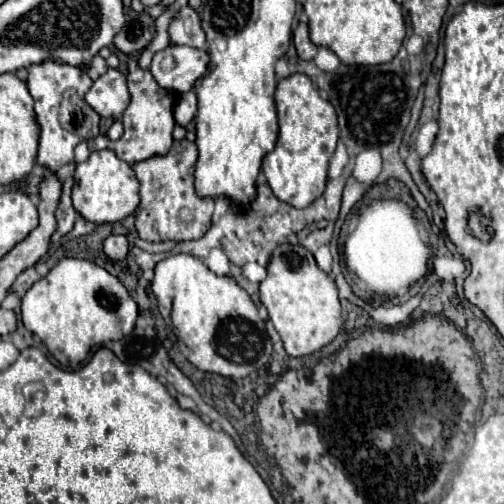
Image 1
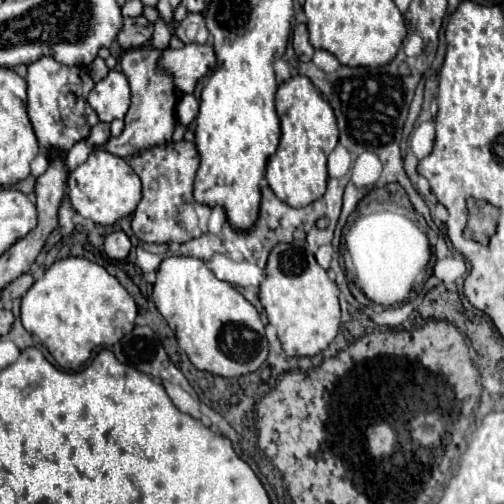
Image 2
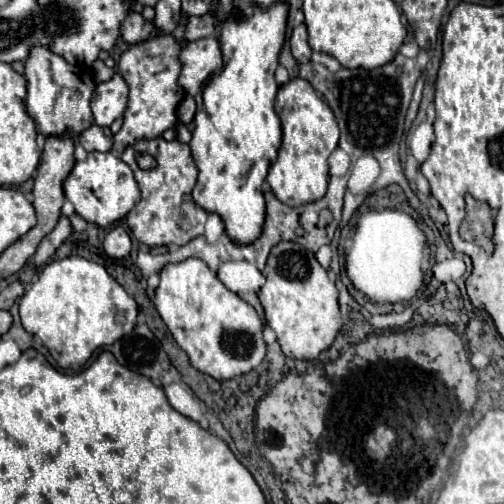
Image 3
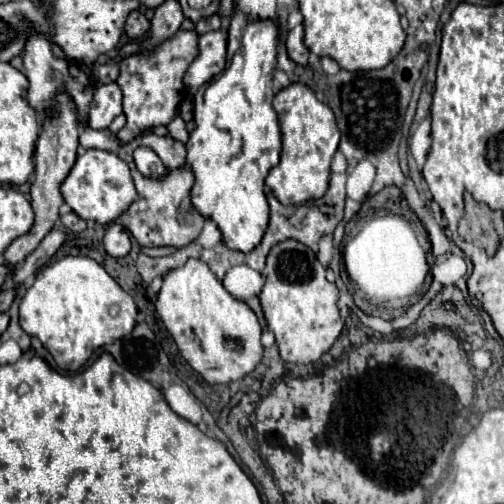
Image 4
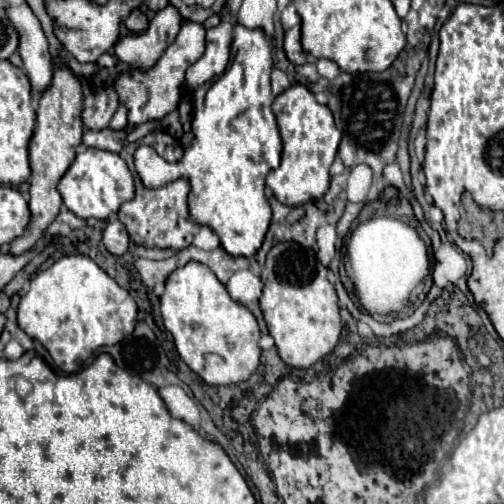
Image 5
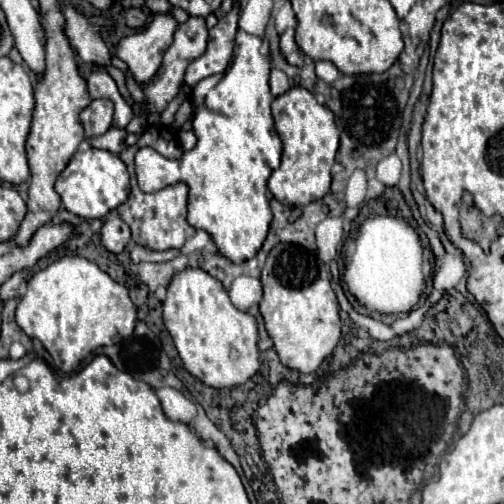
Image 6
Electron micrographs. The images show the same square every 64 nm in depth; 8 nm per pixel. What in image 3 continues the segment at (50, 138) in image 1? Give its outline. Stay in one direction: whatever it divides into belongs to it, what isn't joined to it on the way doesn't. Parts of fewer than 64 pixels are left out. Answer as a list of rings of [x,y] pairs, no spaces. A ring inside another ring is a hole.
[[[36,46],[30,50],[26,58],[26,72],[28,80],[28,96],[26,96],[26,108],[30,116],[36,120],[38,130],[48,134],[62,134],[66,128],[72,130],[74,136],[78,136],[84,128],[92,124],[90,114],[90,98],[94,92],[94,82],[90,74],[84,72],[84,80],[78,74],[76,68],[72,68],[62,56],[50,52],[44,46]]]

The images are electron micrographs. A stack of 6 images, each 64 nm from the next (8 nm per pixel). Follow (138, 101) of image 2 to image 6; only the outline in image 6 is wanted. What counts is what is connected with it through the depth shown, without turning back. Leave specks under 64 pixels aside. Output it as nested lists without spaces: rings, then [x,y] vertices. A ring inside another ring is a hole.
[[[190,16],[184,24],[180,24],[174,32],[174,42],[170,44],[170,48],[164,54],[162,60],[162,68],[158,70],[158,74],[154,76],[154,80],[150,80],[148,84],[142,86],[142,90],[146,92],[146,110],[148,112],[162,112],[166,108],[166,104],[178,94],[182,82],[184,82],[184,72],[188,68],[188,64],[192,60],[196,60],[198,56],[204,54],[208,42],[208,28],[206,28],[206,20],[198,18],[198,16]]]

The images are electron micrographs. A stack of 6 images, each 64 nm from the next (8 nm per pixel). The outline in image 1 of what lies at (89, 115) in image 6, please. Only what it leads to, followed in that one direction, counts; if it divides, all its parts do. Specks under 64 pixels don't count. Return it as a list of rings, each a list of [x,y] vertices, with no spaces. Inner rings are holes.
[[[108,68],[108,72],[100,76],[88,90],[86,102],[102,118],[120,118],[124,114],[124,108],[130,104],[126,76],[114,68]]]

